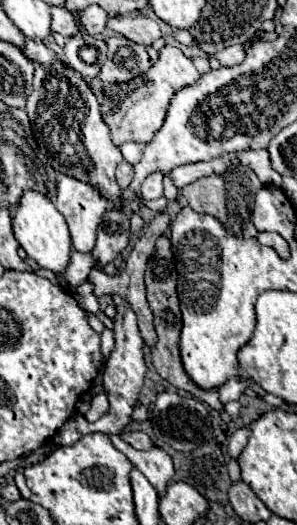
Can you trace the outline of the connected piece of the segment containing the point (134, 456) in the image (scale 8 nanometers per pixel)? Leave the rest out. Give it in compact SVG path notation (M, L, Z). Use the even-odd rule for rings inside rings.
M111 434L109 437L115 448L124 453L132 465L138 467L146 475L146 479L156 487L156 491L162 495L168 481L172 481L174 477L170 455L158 445L154 445L150 451L139 451L124 442L119 435Z

